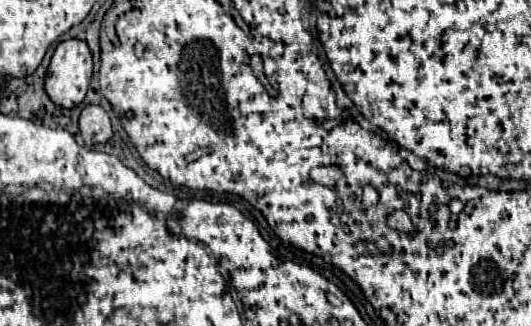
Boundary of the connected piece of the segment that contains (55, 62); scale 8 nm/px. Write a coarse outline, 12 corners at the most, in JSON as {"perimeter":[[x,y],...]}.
{"perimeter":[[61,41],[45,75],[55,105],[85,99],[93,61],[87,43]]}

